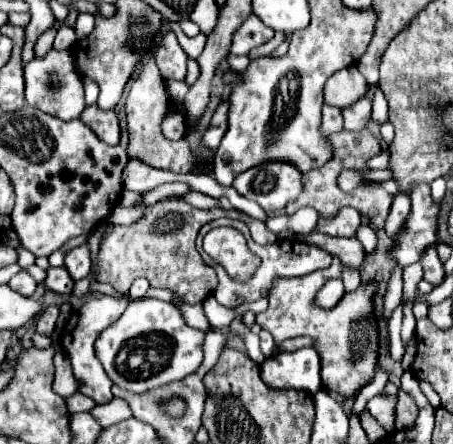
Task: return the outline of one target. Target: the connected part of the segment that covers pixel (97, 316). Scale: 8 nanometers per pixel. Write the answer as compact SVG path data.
M107 295L91 297L81 305L81 309L71 313L71 317L67 321L67 327L65 327L65 333L61 337L61 347L65 349L65 353L69 355L69 359L73 363L75 379L79 379L79 393L93 399L97 405L109 403L113 399L113 395L111 395L111 385L113 383L111 383L111 379L107 379L107 373L103 371L99 359L95 357L93 343L105 327L109 327L113 321L117 321L123 315L125 307L127 307L125 299L115 299L115 297L107 297Z

